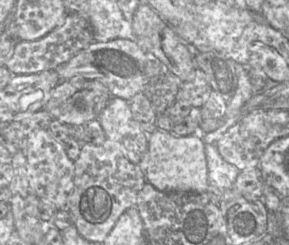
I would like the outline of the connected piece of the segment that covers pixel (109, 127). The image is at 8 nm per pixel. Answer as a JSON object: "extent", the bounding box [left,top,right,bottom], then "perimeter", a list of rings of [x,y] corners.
{"extent":[98,97,132,141],"perimeter":[[[111,97],[98,116],[107,139],[112,141],[121,141],[128,135],[132,120],[129,102],[119,97]]]}

